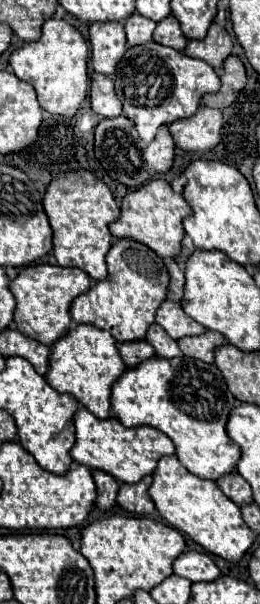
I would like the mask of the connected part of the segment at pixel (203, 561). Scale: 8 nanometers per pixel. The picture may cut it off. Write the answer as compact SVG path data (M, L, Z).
M188 550L174 560L174 574L192 582L214 582L220 570L208 554Z

